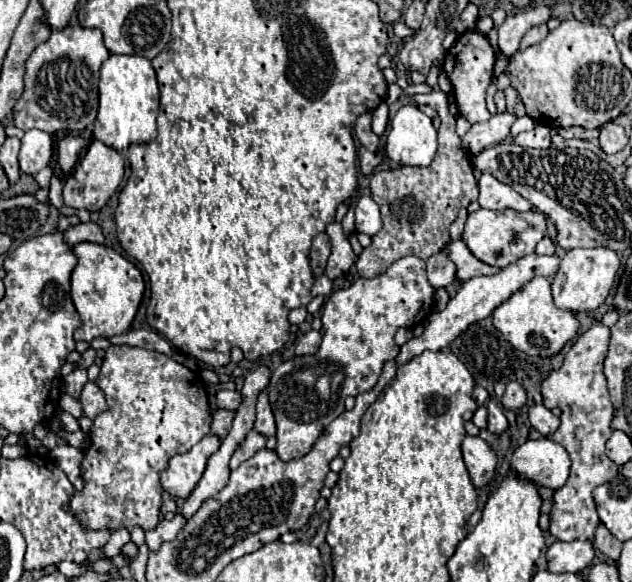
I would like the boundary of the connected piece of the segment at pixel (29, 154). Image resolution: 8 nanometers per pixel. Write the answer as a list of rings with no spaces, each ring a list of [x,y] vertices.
[[[28,130],[22,138],[22,148],[20,148],[20,170],[26,174],[36,174],[48,162],[52,160],[54,154],[54,142],[48,132],[42,130]]]

